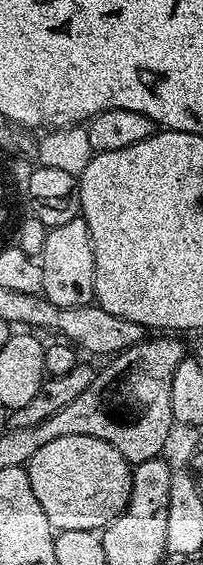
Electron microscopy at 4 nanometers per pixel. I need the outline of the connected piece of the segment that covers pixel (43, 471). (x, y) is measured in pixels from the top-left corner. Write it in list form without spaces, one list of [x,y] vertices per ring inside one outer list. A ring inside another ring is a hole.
[[[59,436],[59,440],[51,440],[51,444],[43,444],[31,456],[27,463],[31,476],[31,488],[35,492],[35,500],[39,500],[43,512],[47,512],[47,520],[58,530],[95,530],[102,531],[119,517],[127,508],[133,484],[131,464],[107,440],[99,440],[95,436]]]

